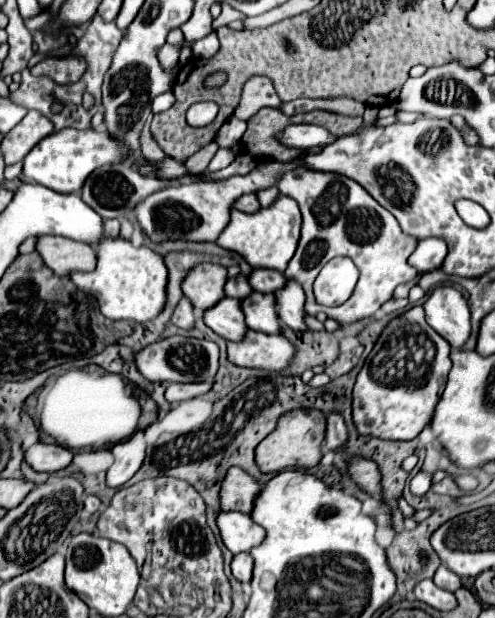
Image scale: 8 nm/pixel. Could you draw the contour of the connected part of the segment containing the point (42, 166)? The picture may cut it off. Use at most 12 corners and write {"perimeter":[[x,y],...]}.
{"perimeter":[[64,128],[24,158],[22,178],[72,194],[96,168],[136,166],[106,132]]}

